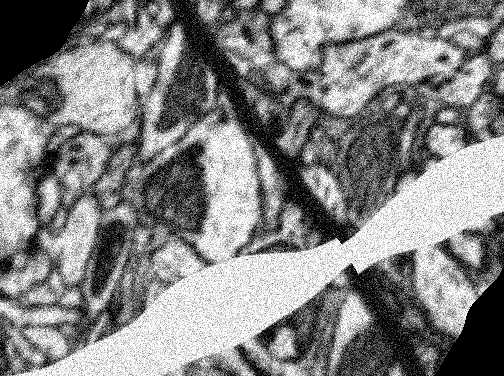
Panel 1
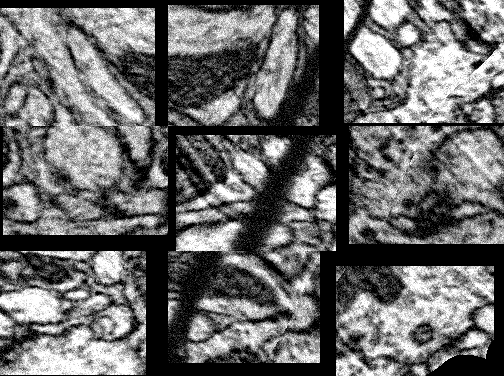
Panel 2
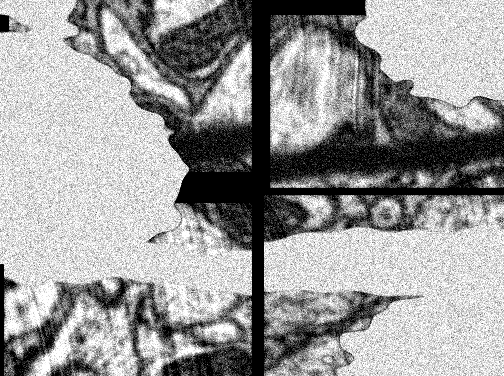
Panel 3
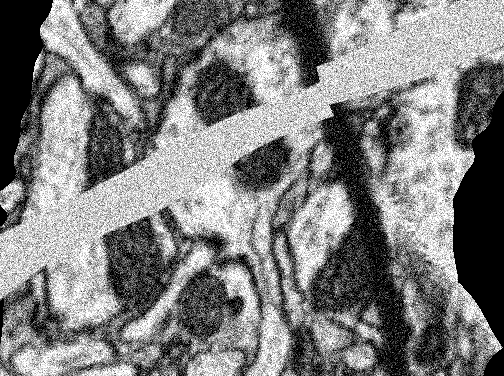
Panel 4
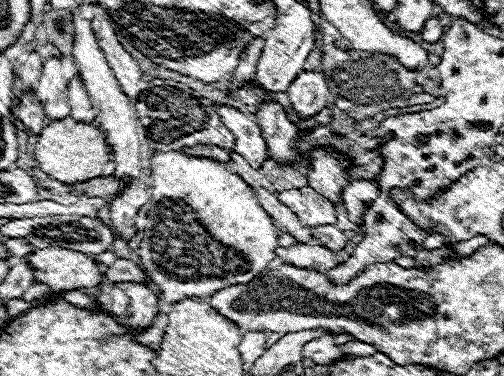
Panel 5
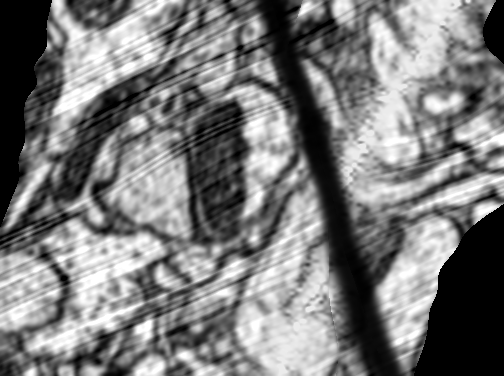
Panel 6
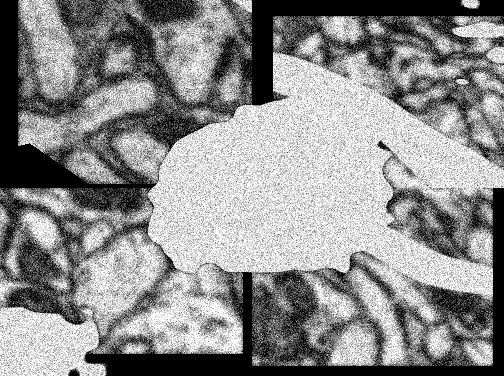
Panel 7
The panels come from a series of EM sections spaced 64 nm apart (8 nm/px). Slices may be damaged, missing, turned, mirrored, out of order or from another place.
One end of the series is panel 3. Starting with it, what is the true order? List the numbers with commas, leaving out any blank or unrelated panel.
3, 6, 4, 7, 2, 5, 1

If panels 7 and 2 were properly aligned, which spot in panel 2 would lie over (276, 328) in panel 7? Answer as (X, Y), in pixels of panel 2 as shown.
(184, 156)

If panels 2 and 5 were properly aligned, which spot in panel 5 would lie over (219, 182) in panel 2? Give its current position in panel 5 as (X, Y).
(199, 125)

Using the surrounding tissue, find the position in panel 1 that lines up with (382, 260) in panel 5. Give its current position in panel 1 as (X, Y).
(222, 32)

